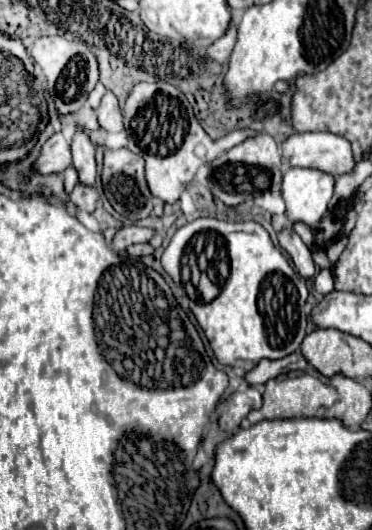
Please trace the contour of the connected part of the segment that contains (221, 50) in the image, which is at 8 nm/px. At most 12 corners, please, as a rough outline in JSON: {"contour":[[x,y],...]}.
{"contour":[[235,21],[207,47],[209,57],[227,63],[237,37]]}

